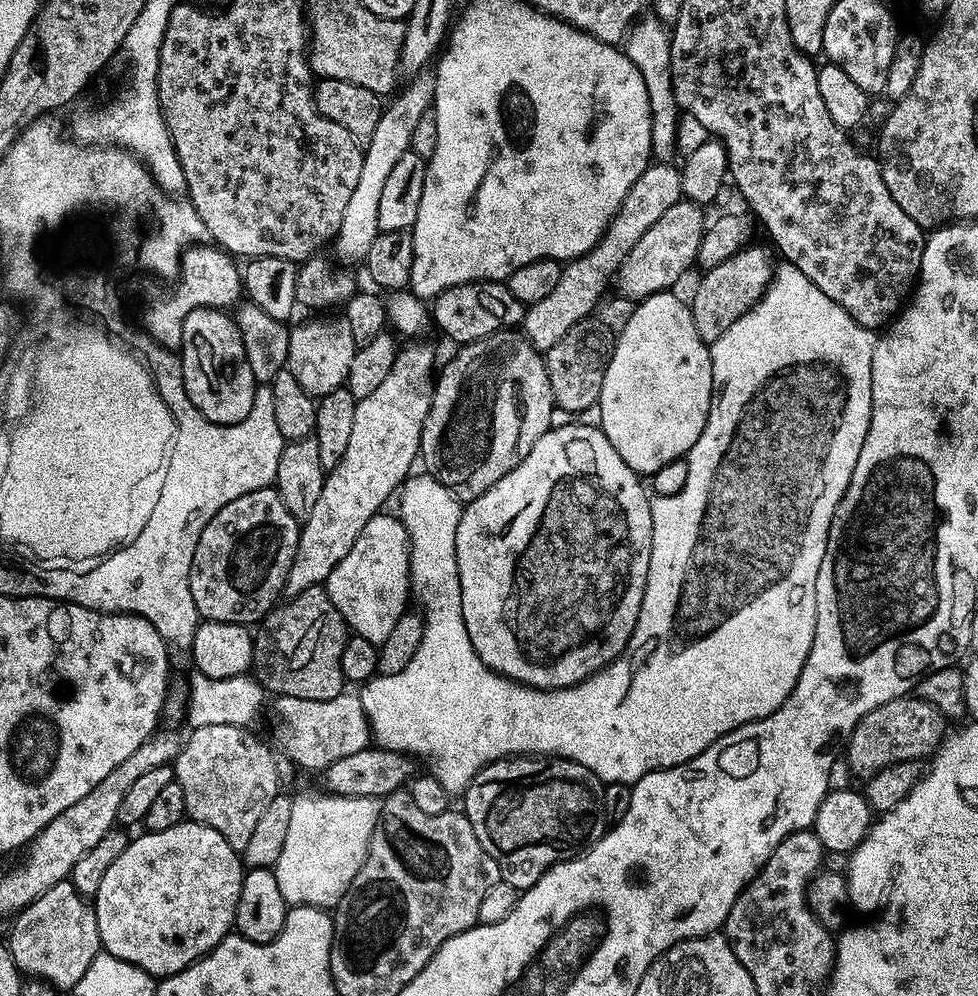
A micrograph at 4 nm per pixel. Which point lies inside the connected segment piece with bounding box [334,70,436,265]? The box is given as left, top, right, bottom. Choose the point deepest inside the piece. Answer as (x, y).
(393, 137)

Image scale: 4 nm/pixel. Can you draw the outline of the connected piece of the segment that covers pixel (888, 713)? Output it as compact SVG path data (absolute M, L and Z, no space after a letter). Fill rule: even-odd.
M912 694L898 696L875 712L863 716L858 726L854 726L851 736L846 741L848 768L854 775L860 776L859 778L867 778L898 762L923 761L931 757L945 739L944 723L944 713L939 712L930 702Z

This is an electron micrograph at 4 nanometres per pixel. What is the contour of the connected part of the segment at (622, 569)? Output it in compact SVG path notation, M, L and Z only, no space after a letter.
M573 422L561 428L549 428L542 434L542 438L538 438L538 442L534 442L534 450L530 450L530 454L526 454L526 458L522 458L522 462L518 462L518 466L510 470L510 474L506 474L506 478L498 478L498 482L494 482L494 486L490 486L486 494L467 501L463 505L456 535L456 561L460 571L460 589L462 590L462 618L466 622L466 634L470 634L470 642L478 658L482 658L482 662L486 662L488 668L493 668L502 676L509 676L511 680L516 680L519 684L529 684L532 688L569 688L575 684L581 684L587 676L593 676L595 672L600 672L606 665L613 664L619 656L624 655L624 649L630 642L630 634L634 634L634 626L638 622L638 610L642 610L642 594L646 586L646 574L650 570L650 550L652 549L652 515L650 514L652 502L646 488L644 493L644 488L640 484L643 484L641 477L637 476L634 470L630 470L630 466L626 466L622 458L618 458L618 450L610 446L610 438L606 438L606 434L599 427Z

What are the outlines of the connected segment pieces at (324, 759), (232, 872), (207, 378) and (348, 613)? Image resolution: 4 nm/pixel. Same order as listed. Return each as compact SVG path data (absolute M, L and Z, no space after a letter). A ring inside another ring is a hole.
M351 691L341 692L338 698L329 700L307 700L276 696L276 730L280 738L280 748L300 768L323 770L330 762L346 758L349 754L358 754L358 750L369 747L373 739L372 726L362 710L359 695Z
M186 818L178 826L170 826L170 830L145 831L143 835L137 840L136 837L129 839L126 850L122 850L122 854L118 858L114 858L110 870L106 870L106 875L102 877L102 886L98 886L94 897L94 907L101 949L122 962L130 962L134 966L138 966L153 978L163 978L189 968L194 961L205 956L214 946L218 946L218 942L222 942L225 936L233 931L236 922L238 894L242 890L246 868L242 863L241 853L235 852L230 846L230 842L226 842L226 838L222 838L222 834L218 834L218 830L210 830L210 826L198 824L194 820Z
M212 308L186 314L178 355L183 363L186 394L203 416L215 424L237 424L248 417L258 385L248 368L238 326L227 311Z
M381 514L366 522L350 554L346 554L346 558L330 570L330 578L326 582L327 594L349 629L355 635L366 638L366 642L377 646L384 644L386 638L390 638L390 630L394 630L398 618L409 607L409 547L408 531L399 515Z

